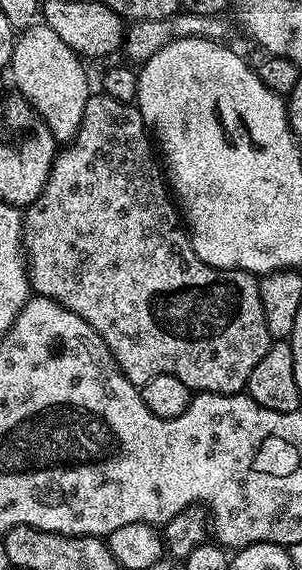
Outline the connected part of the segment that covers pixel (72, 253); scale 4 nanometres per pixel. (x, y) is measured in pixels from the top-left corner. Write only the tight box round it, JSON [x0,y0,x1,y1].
[23,92,273,394]

